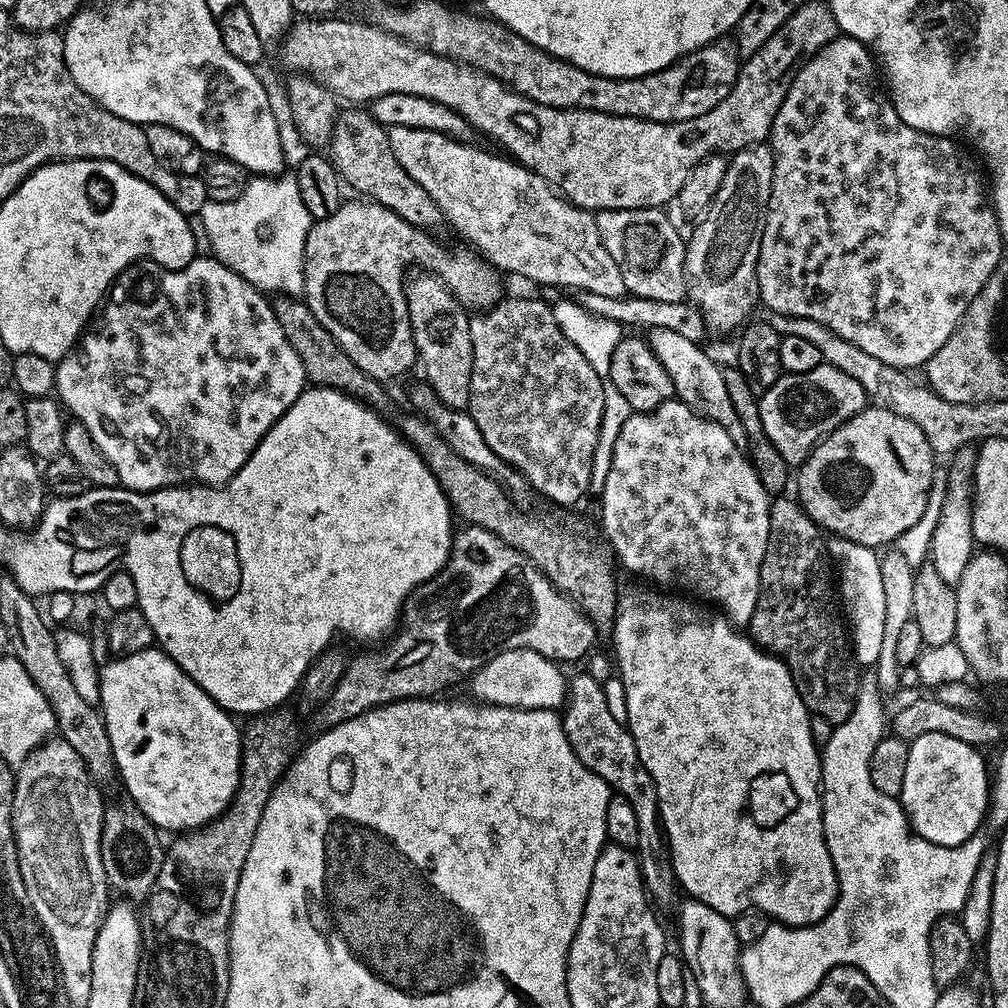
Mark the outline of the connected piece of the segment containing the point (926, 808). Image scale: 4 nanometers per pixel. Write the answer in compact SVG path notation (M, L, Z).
M928 734L911 743L900 801L912 831L933 847L957 848L968 844L982 830L980 828L992 804L983 756L979 749L944 734Z

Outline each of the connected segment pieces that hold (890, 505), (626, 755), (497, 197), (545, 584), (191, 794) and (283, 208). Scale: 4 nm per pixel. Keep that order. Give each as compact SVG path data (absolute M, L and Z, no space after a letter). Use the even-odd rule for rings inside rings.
M869 406L816 445L810 458L799 465L798 503L825 533L832 532L828 534L858 546L880 550L883 544L902 539L923 522L932 500L932 487L936 484L936 463L936 452L920 427L907 418L898 418L898 414L890 414L890 410Z
M580 676L573 679L570 684L568 702L562 712L562 721L566 730L566 738L570 746L574 746L574 754L602 782L612 787L613 793L630 802L634 806L634 815L638 818L640 831L640 847L638 859L640 873L644 876L644 886L655 907L668 908L675 905L678 881L676 872L672 869L670 853L666 847L666 837L660 823L660 803L658 790L654 786L654 778L642 766L642 758L638 758L638 746L629 734L625 725L619 724L617 719L610 714L609 703L604 693L604 685L592 676ZM676 900L676 901L675 901Z
M393 127L390 135L392 148L402 168L434 198L447 223L449 220L453 228L472 242L494 268L542 286L572 288L577 292L599 294L604 298L627 297L622 270L602 242L596 216L567 203L536 172L510 158L502 159L474 148L475 145L457 142L432 131Z
M468 526L465 529L465 532L457 531L455 533L452 542L452 557L448 559L447 566L437 574L434 581L435 586L425 587L419 594L413 594L407 604L404 605L402 627L383 645L385 648L381 652L372 652L376 650L365 651L368 652L365 656L360 656L357 660L353 659L345 671L345 676L338 682L333 696L315 709L315 731L317 733L328 732L331 728L342 726L346 722L358 719L359 716L365 716L367 712L375 712L378 708L384 708L388 704L399 704L402 700L427 700L429 698L439 697L444 693L442 691L450 684L458 683L463 676L465 678L471 677L473 673L479 671L480 668L491 662L493 656L500 655L504 651L518 650L519 648L522 650L537 651L538 654L544 655L547 660L555 660L564 664L574 660L584 660L591 654L592 647L596 644L597 625L593 624L592 619L569 596L564 596L558 592L555 586L545 578L539 569L535 568L521 552L511 548L506 542L502 542L502 538L490 534L485 528Z
M149 650L142 654L133 656L122 656L111 661L113 664L103 665L100 672L101 702L105 726L108 728L110 742L113 744L113 754L116 759L119 779L124 782L124 788L129 792L131 803L150 818L150 822L157 830L172 834L187 834L205 828L212 821L223 816L228 805L236 796L236 791L240 789L240 771L242 770L242 754L244 753L244 742L241 729L236 729L237 721L223 708L219 708L210 697L196 685L196 683L168 657L163 650Z
M281 175L279 178L249 179L242 198L229 204L209 202L202 213L206 234L210 234L212 252L215 259L225 264L232 272L237 272L248 284L253 284L265 294L280 292L284 298L304 296L304 255L306 242L314 223L306 202L302 202L300 181L295 175Z

